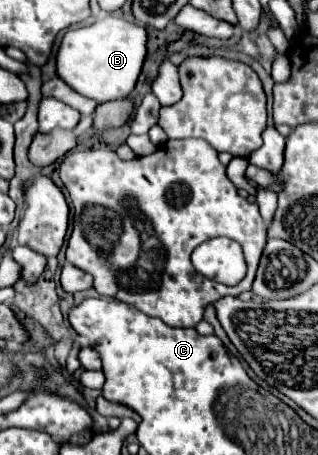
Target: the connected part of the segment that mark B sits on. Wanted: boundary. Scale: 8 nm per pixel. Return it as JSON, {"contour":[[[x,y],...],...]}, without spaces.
{"contour":[[[105,16],[91,26],[69,30],[57,54],[57,74],[73,90],[97,102],[121,100],[131,94],[147,56],[147,28],[123,18]]]}

